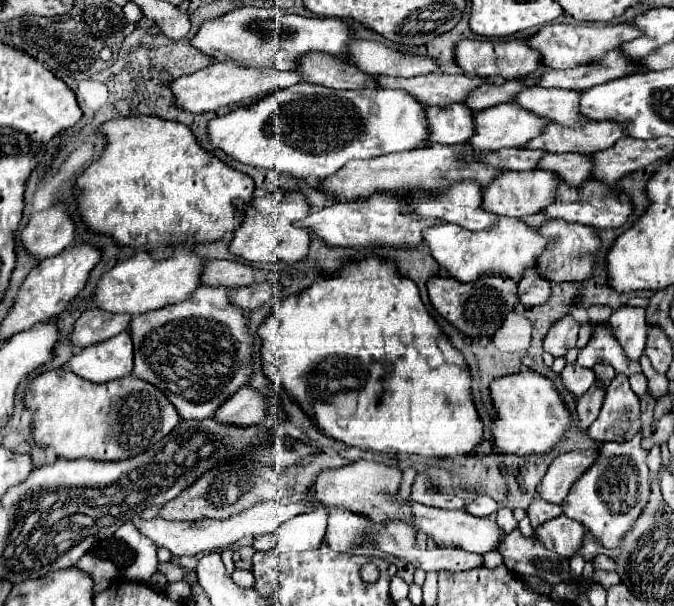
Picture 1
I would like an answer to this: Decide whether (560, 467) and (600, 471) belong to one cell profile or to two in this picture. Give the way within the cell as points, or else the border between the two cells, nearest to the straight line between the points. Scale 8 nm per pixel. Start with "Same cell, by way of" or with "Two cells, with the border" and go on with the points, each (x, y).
Two cells, with the border (561, 505), (574, 481), (587, 468), (590, 468), (590, 465), (593, 465), (594, 459), (597, 457), (597, 449)

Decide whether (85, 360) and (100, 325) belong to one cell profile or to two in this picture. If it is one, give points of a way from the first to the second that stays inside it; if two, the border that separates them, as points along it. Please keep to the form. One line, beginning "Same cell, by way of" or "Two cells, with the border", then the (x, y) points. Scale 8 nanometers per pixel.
Two cells, with the border (77, 350), (104, 342), (130, 329)

